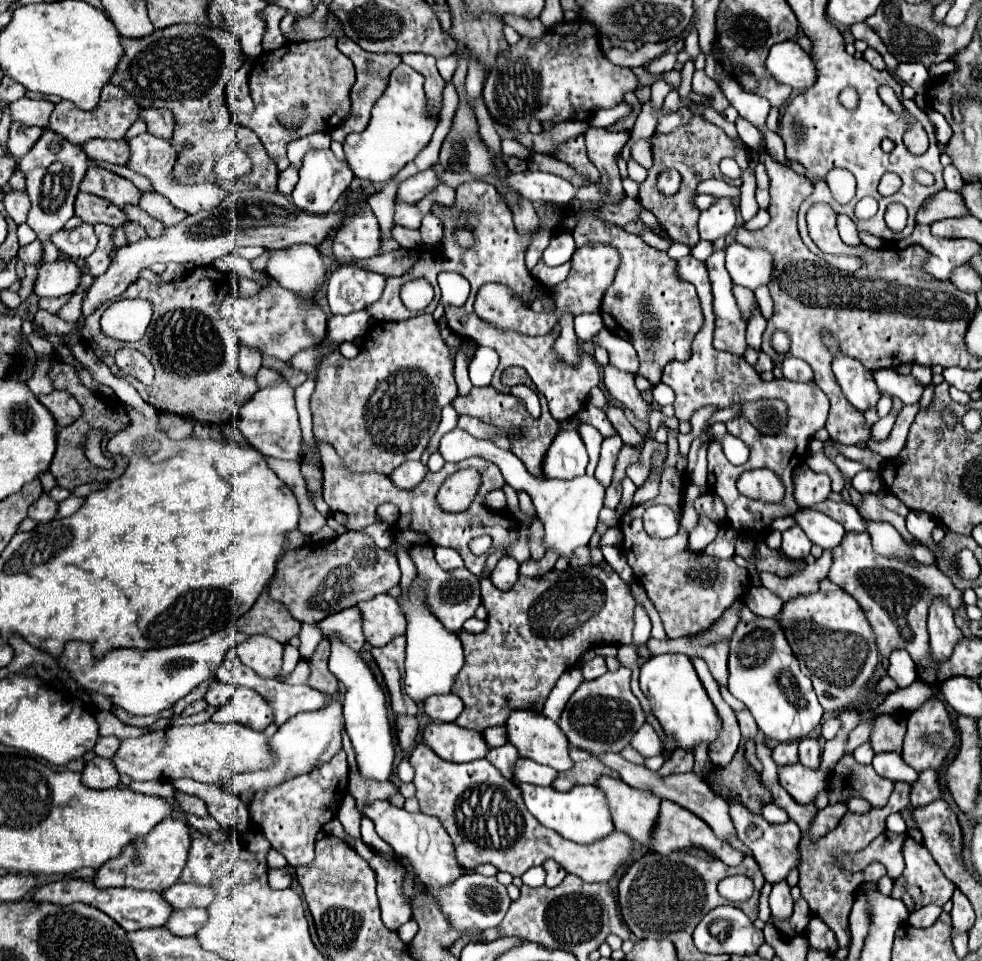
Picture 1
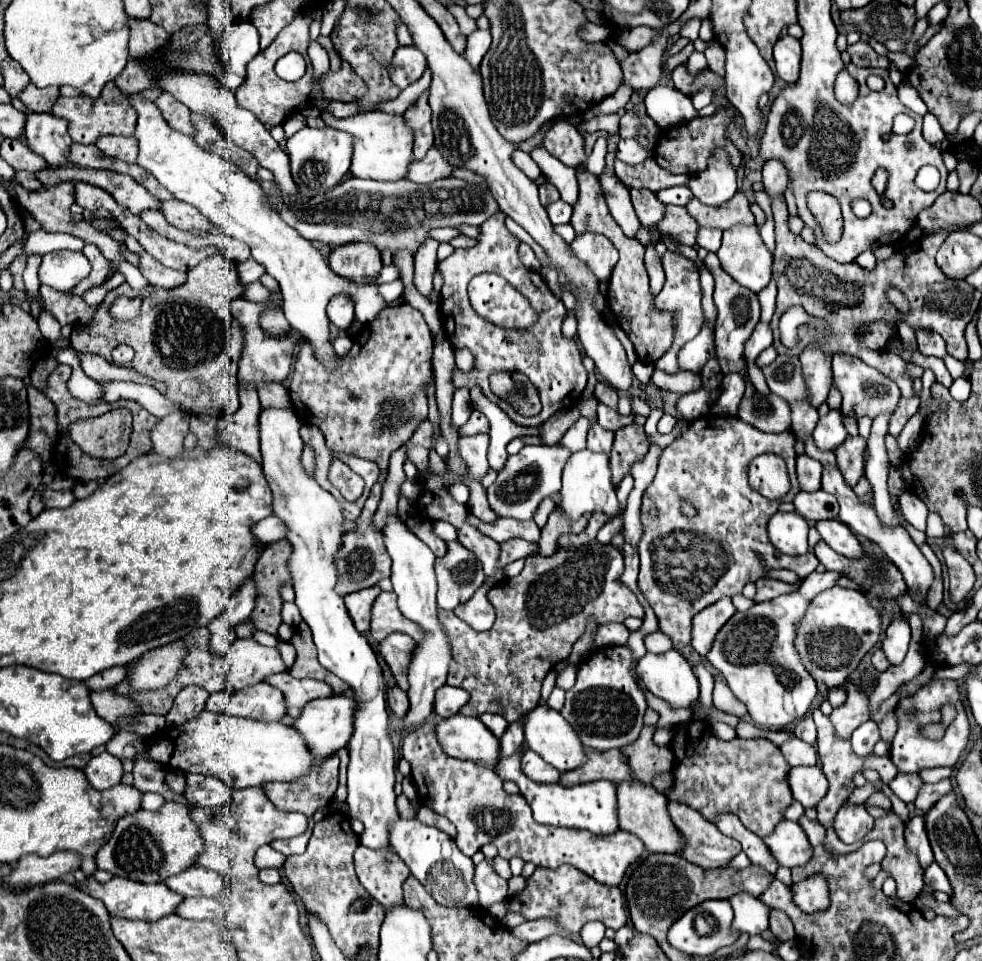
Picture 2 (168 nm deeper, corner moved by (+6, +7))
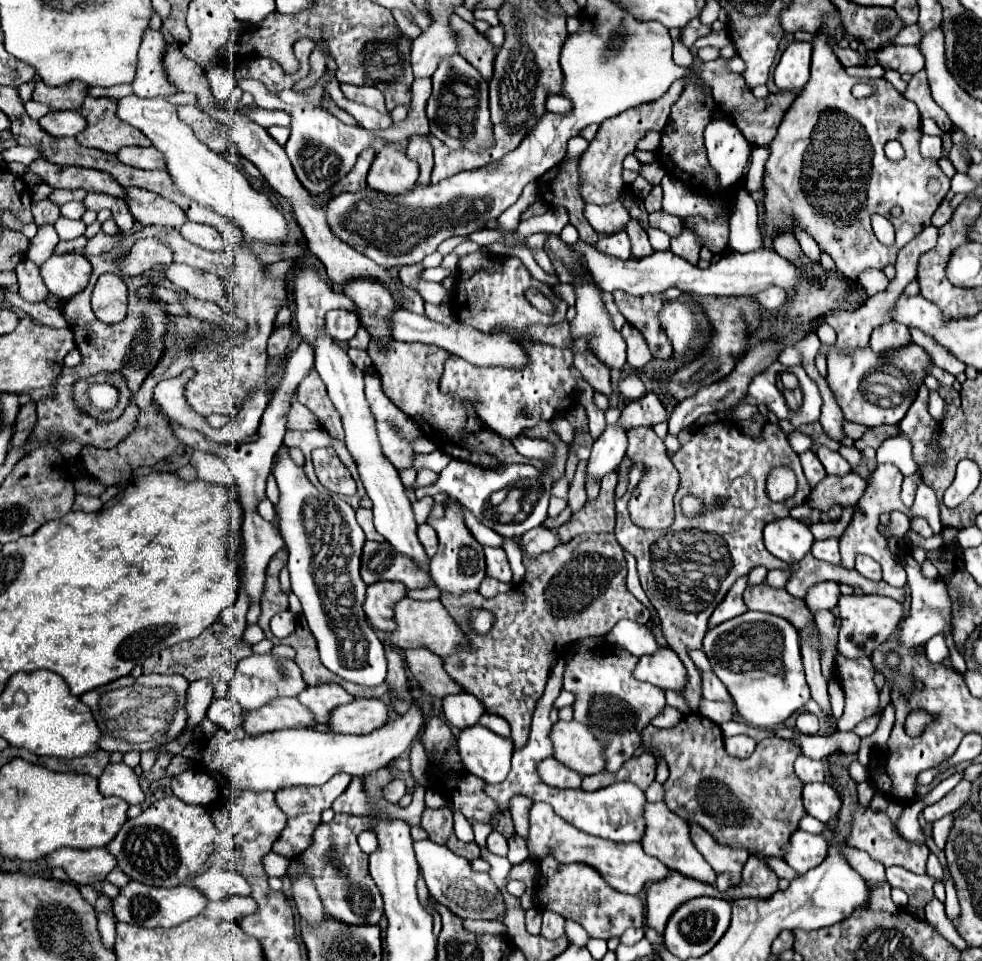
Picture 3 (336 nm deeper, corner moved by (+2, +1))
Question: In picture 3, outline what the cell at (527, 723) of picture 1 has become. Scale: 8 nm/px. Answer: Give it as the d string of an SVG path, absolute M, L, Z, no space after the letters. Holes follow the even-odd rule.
M558 721L550 729L554 759L580 775L600 773L604 769L602 743L576 721Z

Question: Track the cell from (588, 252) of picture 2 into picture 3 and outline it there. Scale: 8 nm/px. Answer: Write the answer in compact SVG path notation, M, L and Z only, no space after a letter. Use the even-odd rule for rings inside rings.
M624 231L614 233L614 235L602 235L594 247L596 247L600 253L614 255L614 257L618 257L618 259L630 259L630 257L632 257L632 253L630 253L630 243L628 243L628 235L626 235Z

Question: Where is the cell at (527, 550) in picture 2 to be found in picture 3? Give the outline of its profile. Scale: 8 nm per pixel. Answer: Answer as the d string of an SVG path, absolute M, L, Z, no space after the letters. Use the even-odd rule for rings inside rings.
M536 527L536 529L530 529L526 531L522 537L520 537L520 547L526 555L542 555L542 553L548 553L552 551L556 545L560 543L560 539L556 539L556 533L546 529L546 527Z

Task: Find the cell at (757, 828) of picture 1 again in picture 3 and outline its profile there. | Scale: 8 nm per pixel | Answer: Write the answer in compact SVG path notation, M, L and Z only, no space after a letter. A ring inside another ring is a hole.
M796 829L790 835L790 841L784 851L784 861L798 873L804 875L806 871L818 867L828 855L828 843L822 835L806 833Z

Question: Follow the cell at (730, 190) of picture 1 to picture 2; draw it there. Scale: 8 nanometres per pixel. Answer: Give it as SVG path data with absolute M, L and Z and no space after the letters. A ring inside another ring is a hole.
M650 157L644 163L638 165L628 165L620 159L616 159L616 175L622 179L622 183L632 189L650 189L650 191L660 191L666 187L674 187L674 185L688 185L688 175L674 175L668 173L666 169L662 169L660 165L656 165L656 161Z

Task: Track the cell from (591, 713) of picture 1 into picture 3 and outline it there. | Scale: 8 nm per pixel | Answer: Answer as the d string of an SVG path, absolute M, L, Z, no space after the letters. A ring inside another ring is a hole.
M608 643L586 653L576 653L566 663L564 671L564 689L576 695L572 705L574 719L586 725L594 737L604 743L604 761L610 773L616 773L622 763L634 755L640 747L644 727L648 727L650 719L656 717L666 705L664 691L634 679L632 673L636 663L638 657Z

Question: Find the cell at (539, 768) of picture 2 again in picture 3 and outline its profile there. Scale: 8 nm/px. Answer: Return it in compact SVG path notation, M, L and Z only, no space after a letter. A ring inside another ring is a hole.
M552 757L538 763L538 775L546 785L558 787L558 789L578 789L582 781L582 775L568 771L568 767L564 767L562 763L556 763L556 759Z

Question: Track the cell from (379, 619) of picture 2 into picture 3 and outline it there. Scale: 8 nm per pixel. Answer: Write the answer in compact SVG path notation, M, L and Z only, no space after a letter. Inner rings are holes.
M404 597L394 605L394 621L396 621L396 629L386 633L386 643L398 649L426 647L440 657L448 657L460 643L466 643L462 631L456 629L456 623L444 611L444 605L438 599L436 601L414 601L414 599Z

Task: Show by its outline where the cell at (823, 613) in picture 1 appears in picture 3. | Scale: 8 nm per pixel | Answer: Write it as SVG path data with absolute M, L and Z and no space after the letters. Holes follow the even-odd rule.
M840 595L838 599L838 611L840 611L840 643L838 653L846 659L860 659L870 657L872 651L882 645L890 633L896 631L900 619L904 617L902 605L890 597L880 595Z

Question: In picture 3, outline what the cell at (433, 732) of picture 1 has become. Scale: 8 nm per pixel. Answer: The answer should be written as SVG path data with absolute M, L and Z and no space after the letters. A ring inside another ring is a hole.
M472 725L460 731L458 753L468 773L484 779L486 783L500 783L510 771L514 743L504 739L482 725Z

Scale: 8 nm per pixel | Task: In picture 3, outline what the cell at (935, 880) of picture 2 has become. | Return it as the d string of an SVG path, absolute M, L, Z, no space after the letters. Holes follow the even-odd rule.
M930 853L930 857L928 857L926 875L930 875L936 881L942 881L942 865L940 865L940 861L938 861L938 857L934 853Z

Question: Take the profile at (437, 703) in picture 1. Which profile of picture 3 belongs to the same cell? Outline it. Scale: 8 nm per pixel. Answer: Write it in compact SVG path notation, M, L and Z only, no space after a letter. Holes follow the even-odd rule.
M456 693L456 695L444 697L442 709L444 709L448 723L458 729L466 729L468 725L476 725L480 715L484 713L482 703L468 693Z

